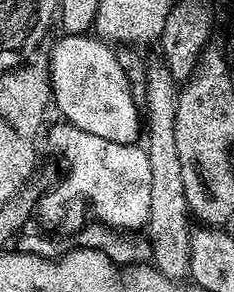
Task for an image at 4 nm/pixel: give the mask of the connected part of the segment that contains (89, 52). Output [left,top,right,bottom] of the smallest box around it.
[48,33,144,143]

